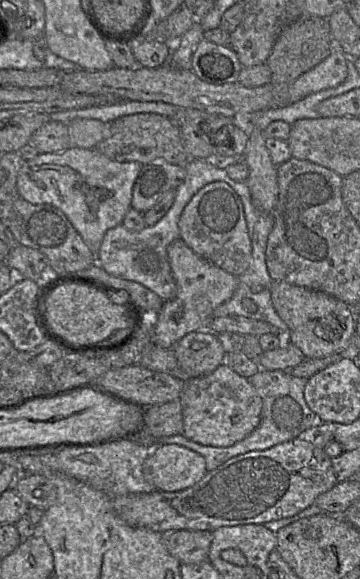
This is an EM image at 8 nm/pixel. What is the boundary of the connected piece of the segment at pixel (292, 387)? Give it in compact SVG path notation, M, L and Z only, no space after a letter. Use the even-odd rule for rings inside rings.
M260 370L247 378L262 399L261 421L258 427L243 440L229 447L204 446L186 438L183 433L158 439L158 445L176 444L188 448L205 459L206 470L212 471L238 455L252 451L267 450L275 445L296 438L303 431L314 427L316 414L309 408L304 398L304 388L308 379L291 375L285 370Z

